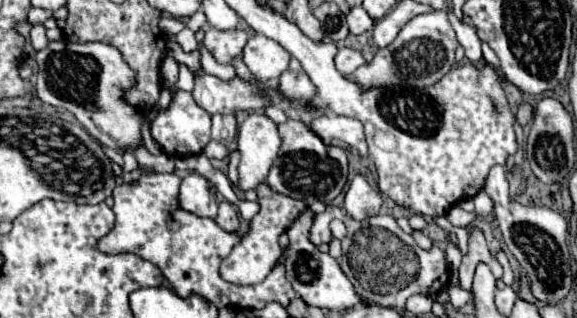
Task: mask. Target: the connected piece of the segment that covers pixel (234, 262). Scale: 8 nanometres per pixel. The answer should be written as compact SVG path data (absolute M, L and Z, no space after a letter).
M261 182L257 188L257 202L261 210L253 216L249 230L241 234L239 244L233 246L231 254L221 262L221 278L231 284L259 284L265 280L265 276L273 270L275 262L281 258L281 246L277 242L279 234L283 234L291 222L307 208L303 200L289 198L281 192L275 192L267 186L267 182Z

